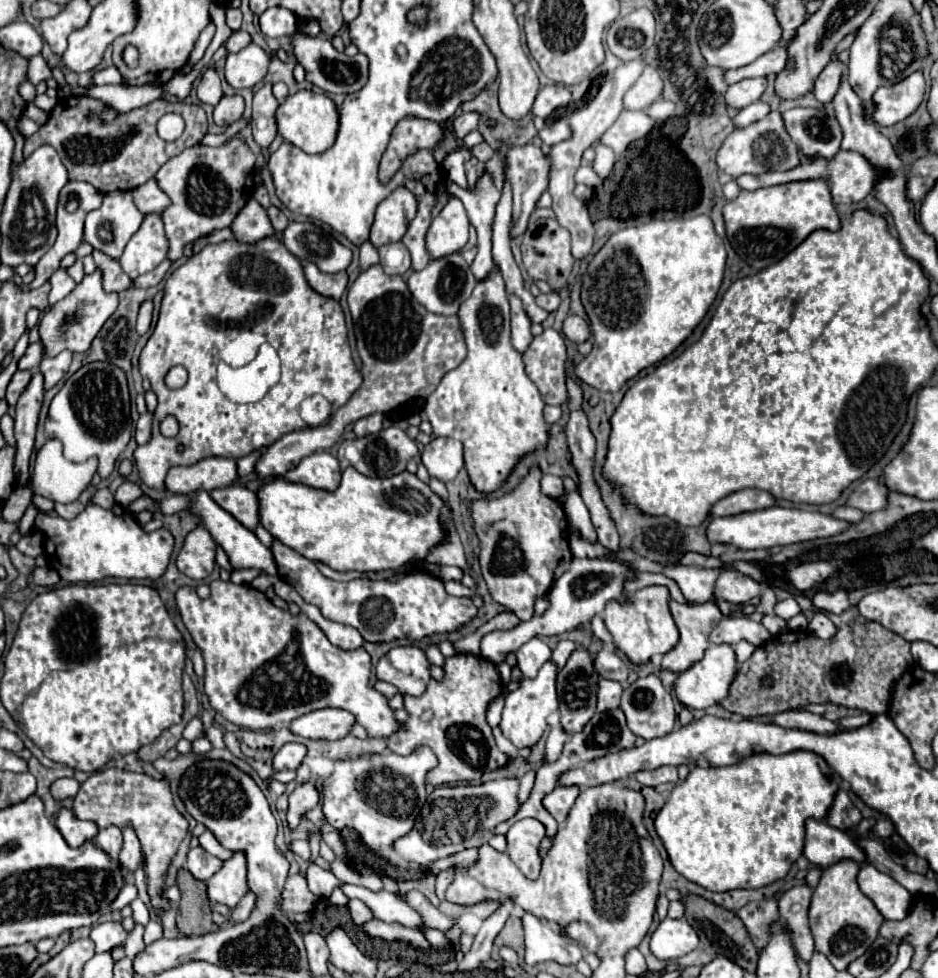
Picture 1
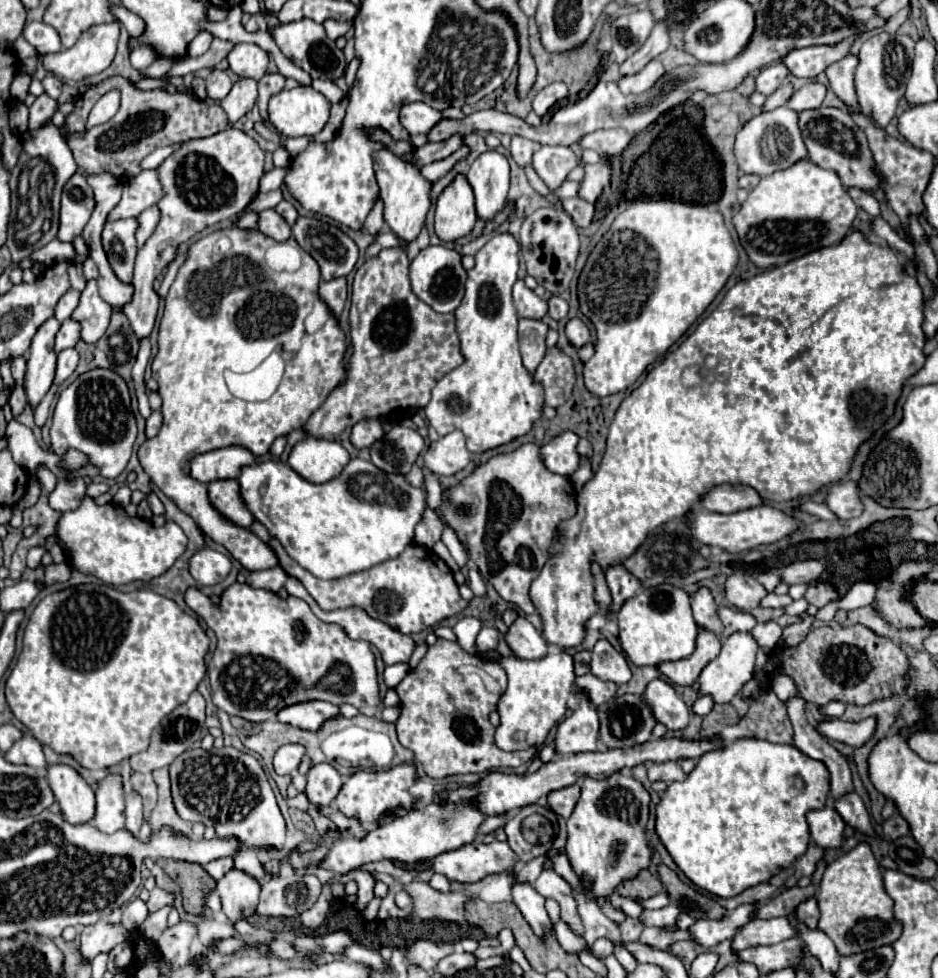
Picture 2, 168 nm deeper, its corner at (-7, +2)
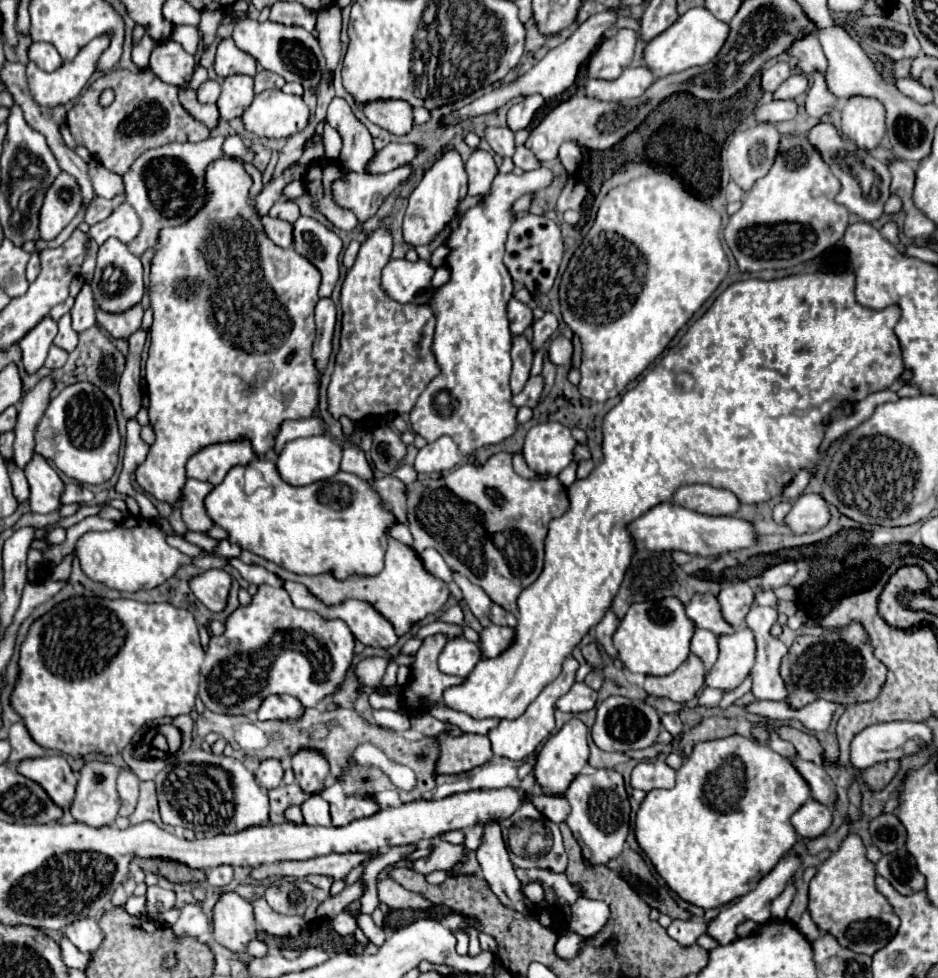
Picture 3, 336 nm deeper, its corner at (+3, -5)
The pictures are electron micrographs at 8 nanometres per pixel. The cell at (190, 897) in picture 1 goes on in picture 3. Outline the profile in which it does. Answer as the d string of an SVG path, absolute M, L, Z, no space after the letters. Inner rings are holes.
M136 858L136 864L144 872L154 872L160 876L166 876L172 882L196 882L204 880L202 870L192 870L186 864L174 862L174 860L164 860L164 858Z

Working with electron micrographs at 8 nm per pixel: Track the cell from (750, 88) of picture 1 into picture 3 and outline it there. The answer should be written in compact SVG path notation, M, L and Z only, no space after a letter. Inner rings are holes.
M776 62L774 66L770 66L762 72L762 90L774 92L790 74L792 74L792 70L790 70L788 62Z

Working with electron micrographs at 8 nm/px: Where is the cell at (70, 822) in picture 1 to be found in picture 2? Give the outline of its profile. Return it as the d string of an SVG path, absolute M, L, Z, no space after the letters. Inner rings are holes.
M50 767L48 781L68 823L82 825L94 819L94 791L72 767Z

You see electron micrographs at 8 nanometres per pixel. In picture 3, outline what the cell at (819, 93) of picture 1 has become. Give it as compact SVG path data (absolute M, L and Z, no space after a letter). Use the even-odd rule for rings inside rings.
M772 100L770 104L762 104L754 110L754 118L758 122L784 122L784 120L792 120L796 116L796 102L794 100Z

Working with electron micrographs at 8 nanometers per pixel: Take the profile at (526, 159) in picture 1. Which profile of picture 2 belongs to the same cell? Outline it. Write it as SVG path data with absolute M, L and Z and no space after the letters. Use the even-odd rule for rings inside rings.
M518 135L512 137L510 153L512 153L514 161L516 161L520 167L532 165L532 155L534 155L538 149L540 149L540 143L536 143L536 141L522 139L522 137L518 137Z

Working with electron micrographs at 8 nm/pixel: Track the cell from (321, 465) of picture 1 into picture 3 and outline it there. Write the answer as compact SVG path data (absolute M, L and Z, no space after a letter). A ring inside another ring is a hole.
M308 436L286 442L278 454L276 468L284 482L306 486L332 478L340 470L342 448L330 436Z

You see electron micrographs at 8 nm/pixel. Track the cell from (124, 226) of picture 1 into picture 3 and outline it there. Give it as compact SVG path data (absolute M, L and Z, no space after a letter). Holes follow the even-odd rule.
M106 240L98 248L98 262L96 262L90 288L94 296L94 306L106 314L122 314L134 308L142 300L142 294L144 294L140 258L134 256L126 244L120 244L120 240Z

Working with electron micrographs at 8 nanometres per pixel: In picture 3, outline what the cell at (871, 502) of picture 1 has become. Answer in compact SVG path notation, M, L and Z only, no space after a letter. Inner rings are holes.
M802 494L794 502L794 508L786 514L784 524L794 534L806 534L826 526L828 520L830 520L830 510L828 504L820 500L820 494Z

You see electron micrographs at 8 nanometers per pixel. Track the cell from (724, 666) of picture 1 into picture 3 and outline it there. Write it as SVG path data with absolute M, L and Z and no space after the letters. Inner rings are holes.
M748 626L734 634L718 636L720 656L712 670L706 674L706 686L722 688L726 692L738 688L750 674L756 662L756 640Z

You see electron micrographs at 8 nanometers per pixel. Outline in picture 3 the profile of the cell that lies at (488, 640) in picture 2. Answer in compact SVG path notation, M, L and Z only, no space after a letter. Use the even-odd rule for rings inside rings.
M456 636L446 642L444 650L440 652L438 666L440 666L440 672L444 674L466 678L474 670L480 658L482 658L482 652L474 642L466 640L464 636Z

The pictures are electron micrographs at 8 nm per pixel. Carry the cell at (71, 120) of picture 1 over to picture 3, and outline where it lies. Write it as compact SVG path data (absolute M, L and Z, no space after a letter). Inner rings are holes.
M150 66L130 72L130 70L112 70L100 76L88 90L80 94L76 104L68 110L66 126L74 134L74 140L80 146L86 146L98 162L110 172L124 174L136 156L150 148L158 148L170 142L200 142L210 136L210 130L190 116L180 100L178 86L162 82ZM110 88L114 92L114 102L110 106L100 104L100 94Z

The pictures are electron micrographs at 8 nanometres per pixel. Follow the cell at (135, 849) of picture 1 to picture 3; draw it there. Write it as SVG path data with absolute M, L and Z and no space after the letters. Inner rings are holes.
M126 766L120 770L120 776L118 776L118 794L120 794L120 800L122 800L122 806L120 806L120 816L130 816L136 808L136 800L138 800L138 776Z

